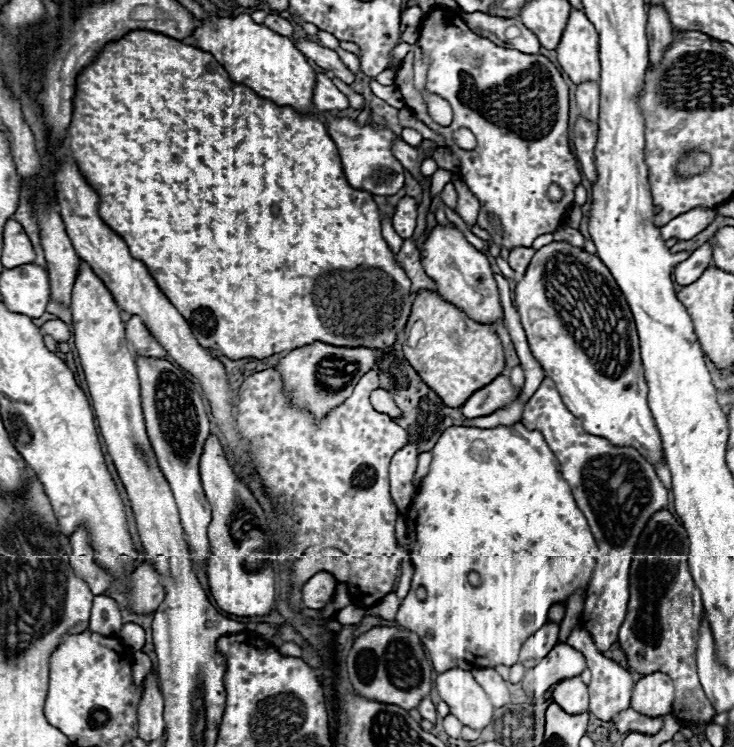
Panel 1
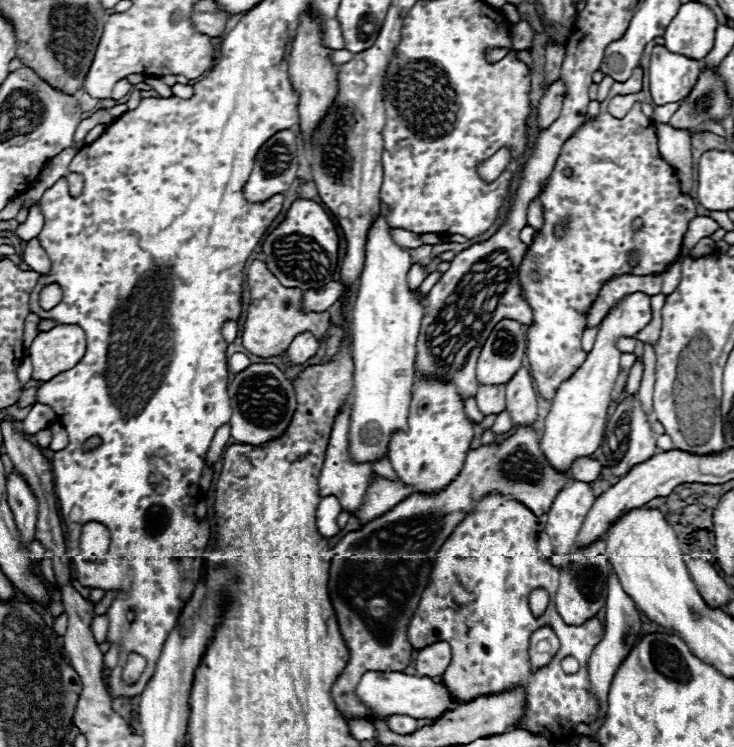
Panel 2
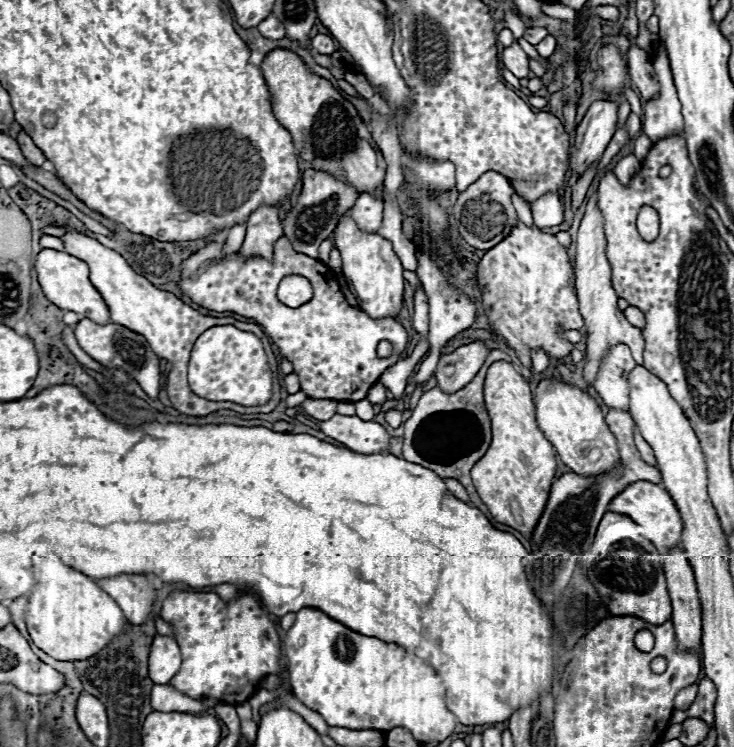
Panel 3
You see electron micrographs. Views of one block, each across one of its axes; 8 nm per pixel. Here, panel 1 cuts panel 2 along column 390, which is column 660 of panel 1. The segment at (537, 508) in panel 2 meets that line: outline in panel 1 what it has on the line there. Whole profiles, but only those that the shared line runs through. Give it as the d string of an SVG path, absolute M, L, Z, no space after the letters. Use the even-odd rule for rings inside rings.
M666 508L658 510L644 526L632 556L628 614L618 636L632 670L640 674L664 672L674 680L674 716L684 724L710 722L716 716L696 674L696 634L700 632L704 610L686 558L688 538L684 526Z

